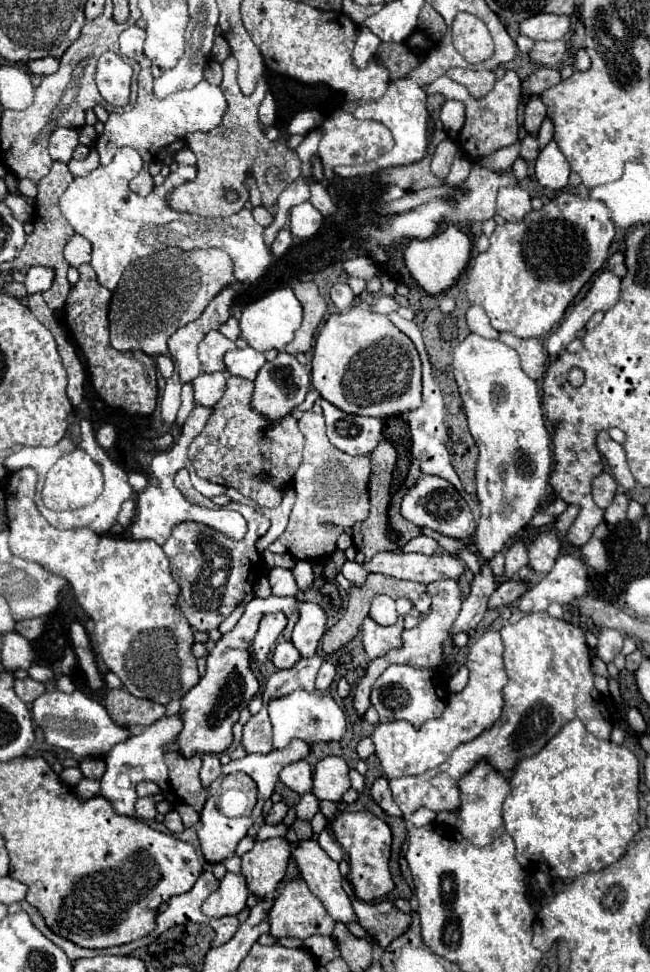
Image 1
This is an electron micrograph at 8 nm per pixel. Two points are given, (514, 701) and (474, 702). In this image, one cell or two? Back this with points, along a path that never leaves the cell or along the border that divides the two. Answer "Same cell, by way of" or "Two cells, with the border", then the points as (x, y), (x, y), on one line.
Two cells, with the border (469, 742), (479, 737), (483, 731), (491, 729), (496, 724), (496, 720), (499, 720), (501, 716), (504, 705), (503, 689), (508, 683), (504, 662)

